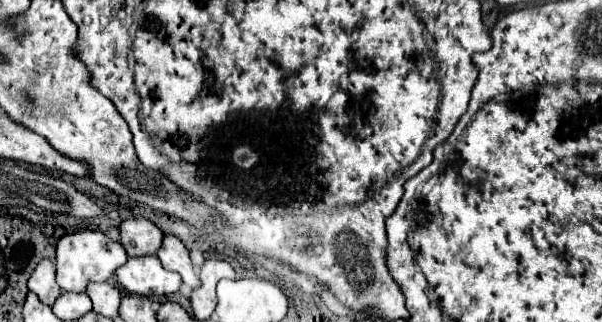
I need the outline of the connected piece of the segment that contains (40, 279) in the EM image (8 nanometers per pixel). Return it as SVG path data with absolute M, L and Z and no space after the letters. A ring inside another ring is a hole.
M41 259L31 273L27 287L41 299L41 303L53 305L61 293L61 287L55 283L55 265L49 259Z

